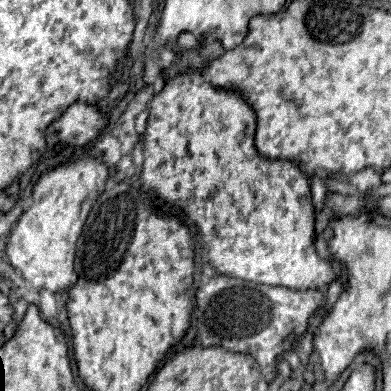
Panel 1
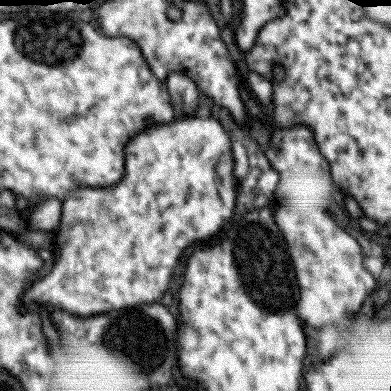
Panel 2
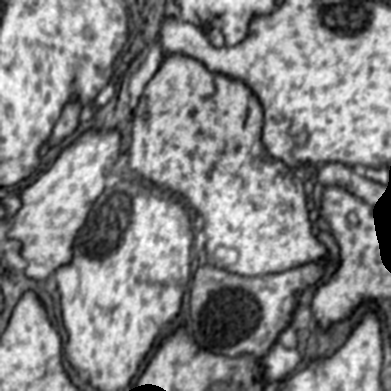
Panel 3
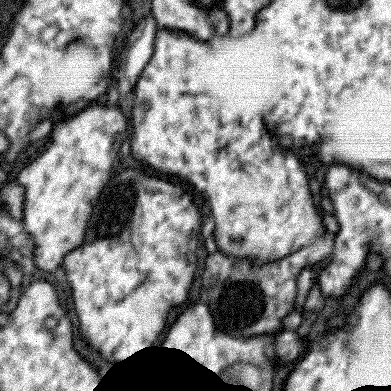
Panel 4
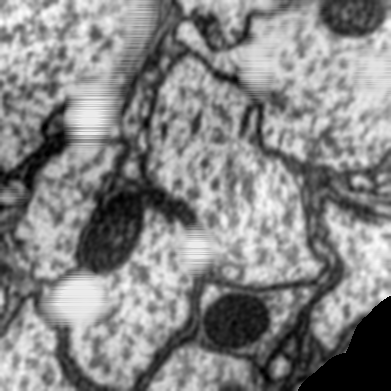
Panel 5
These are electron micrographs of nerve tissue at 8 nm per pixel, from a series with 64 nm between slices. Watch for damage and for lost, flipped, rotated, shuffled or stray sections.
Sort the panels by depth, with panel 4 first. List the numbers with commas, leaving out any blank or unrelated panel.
4, 3, 5, 1, 2

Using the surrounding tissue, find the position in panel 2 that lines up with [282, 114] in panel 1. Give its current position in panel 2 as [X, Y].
[95, 138]

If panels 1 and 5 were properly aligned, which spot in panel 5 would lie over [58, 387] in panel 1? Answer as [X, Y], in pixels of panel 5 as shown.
[49, 388]

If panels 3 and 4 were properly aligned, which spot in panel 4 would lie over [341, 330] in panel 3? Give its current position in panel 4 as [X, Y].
[350, 316]

